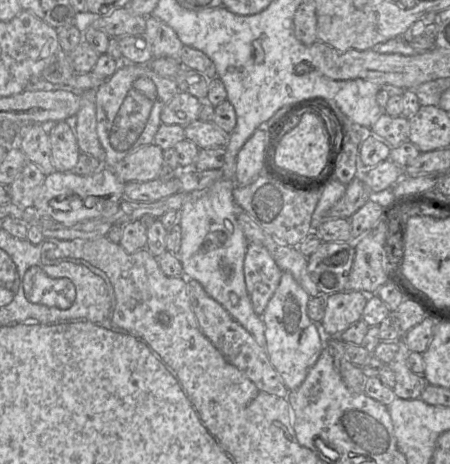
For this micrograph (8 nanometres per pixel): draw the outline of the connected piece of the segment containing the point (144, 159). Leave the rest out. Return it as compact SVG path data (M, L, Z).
M154 143L145 145L126 156L112 170L123 183L154 180L164 165L163 151Z

